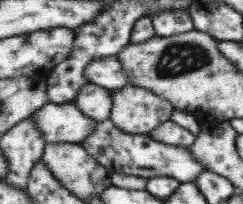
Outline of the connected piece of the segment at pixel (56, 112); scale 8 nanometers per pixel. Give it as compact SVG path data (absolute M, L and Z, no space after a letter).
M48 103L43 106L41 110L33 115L32 118L38 122L38 127L44 134L47 143L54 144L56 142L74 142L80 143L85 140L86 137L93 134L98 127L98 122L94 119L86 116L85 112L80 107L72 103Z

